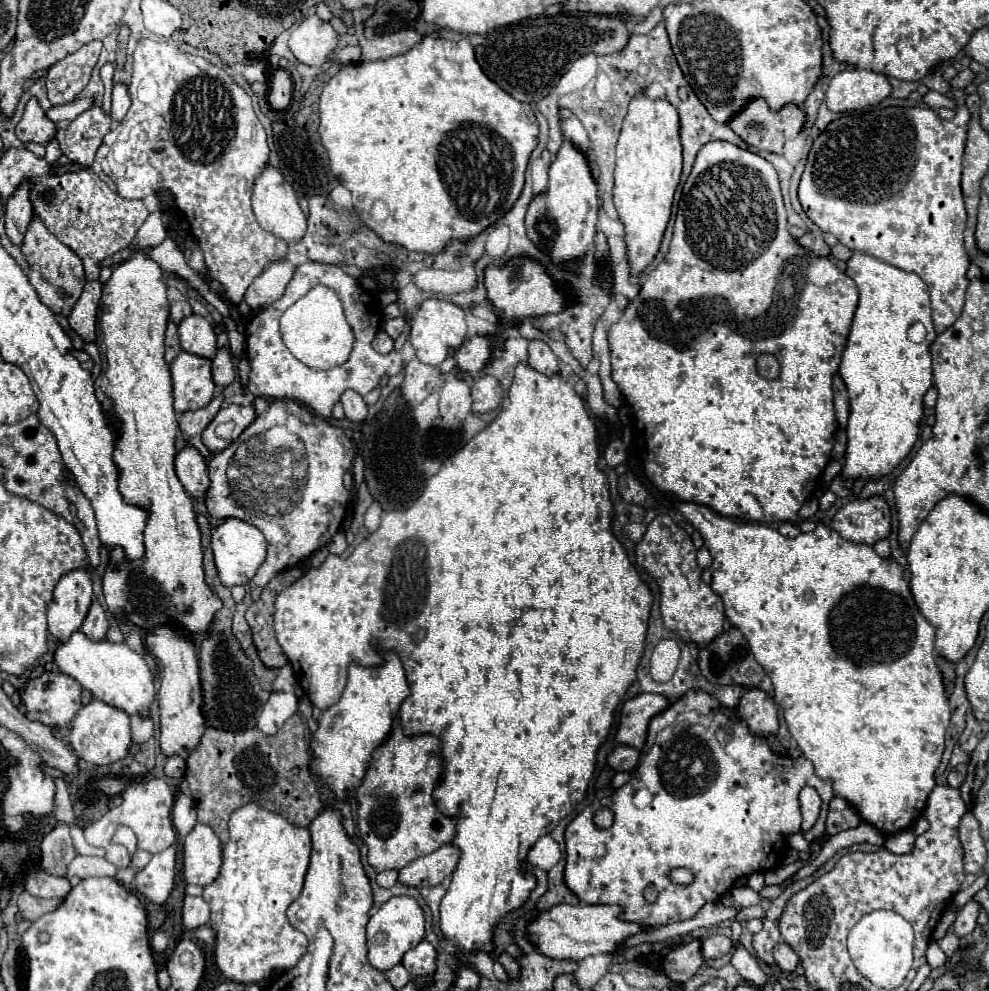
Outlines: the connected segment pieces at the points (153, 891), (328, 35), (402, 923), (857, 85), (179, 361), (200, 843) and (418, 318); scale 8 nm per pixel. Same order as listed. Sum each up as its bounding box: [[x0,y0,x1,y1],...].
[[135,847,175,903],[289,15,337,67],[367,897,425,971],[825,69,891,111],[169,351,215,411],[183,823,221,887],[409,299,467,367]]

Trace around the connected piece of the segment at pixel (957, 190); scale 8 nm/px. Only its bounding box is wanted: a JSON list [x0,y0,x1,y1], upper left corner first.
[799,105,971,333]

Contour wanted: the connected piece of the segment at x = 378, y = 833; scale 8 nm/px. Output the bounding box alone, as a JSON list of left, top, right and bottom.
[357,719,455,873]

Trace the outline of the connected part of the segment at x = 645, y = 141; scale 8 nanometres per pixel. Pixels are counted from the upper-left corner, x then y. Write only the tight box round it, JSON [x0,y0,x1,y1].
[613,95,681,275]

